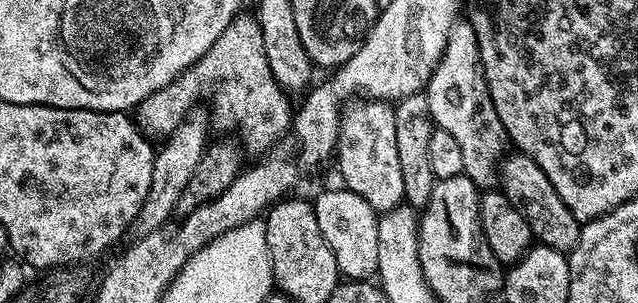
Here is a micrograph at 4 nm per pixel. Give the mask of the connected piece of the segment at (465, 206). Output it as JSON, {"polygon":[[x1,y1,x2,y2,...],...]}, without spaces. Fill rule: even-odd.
{"polygon":[[466,174,449,176,444,180,436,179,433,196,438,205,444,208,446,217,449,218,449,223,456,233,452,240,437,236,422,237,419,257,426,278,433,278,433,270,441,272,443,258,450,258,452,262,460,264,481,264,483,270,492,272,497,261,487,244,487,239,483,236,483,225,479,223,480,185,472,182]]}

